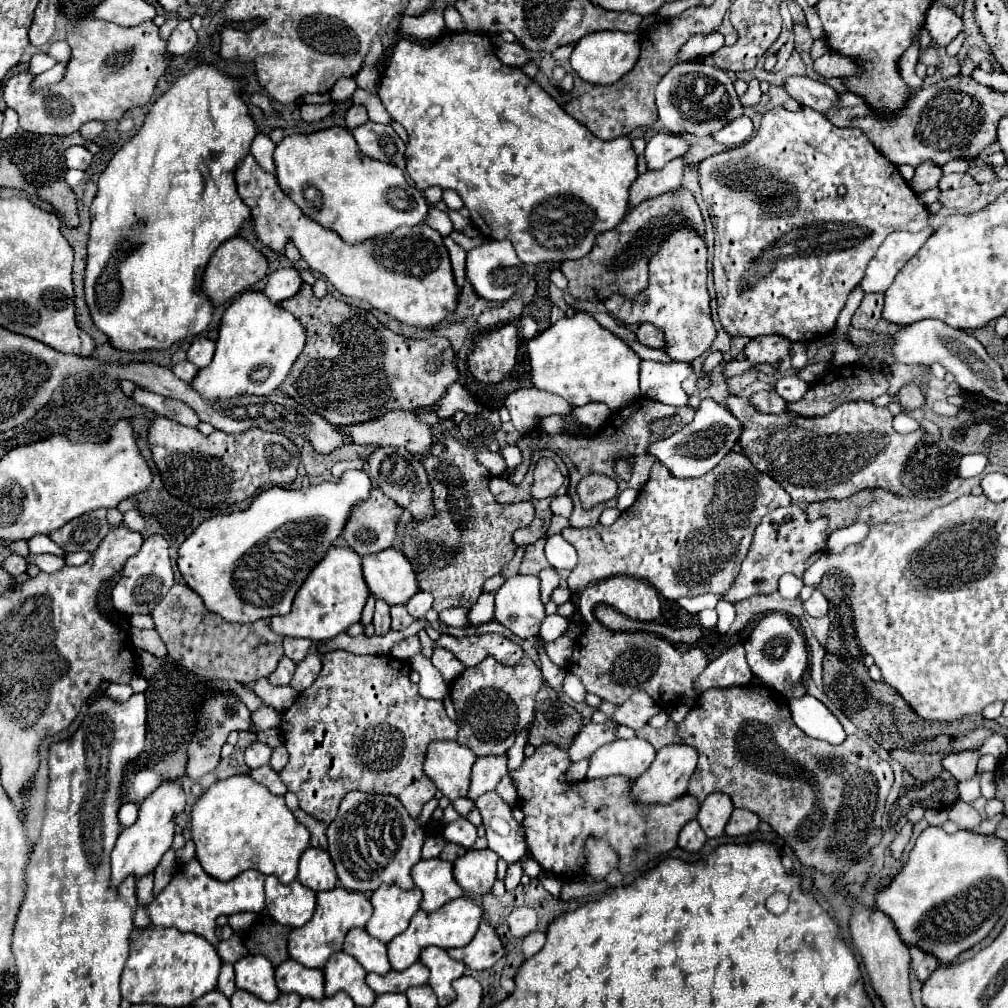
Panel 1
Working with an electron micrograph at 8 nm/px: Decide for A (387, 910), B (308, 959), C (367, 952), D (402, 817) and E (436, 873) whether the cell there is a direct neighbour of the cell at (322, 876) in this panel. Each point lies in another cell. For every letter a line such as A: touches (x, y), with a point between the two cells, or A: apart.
A: apart
B: touches (327, 890)
C: apart
D: touches (333, 865)
E: apart

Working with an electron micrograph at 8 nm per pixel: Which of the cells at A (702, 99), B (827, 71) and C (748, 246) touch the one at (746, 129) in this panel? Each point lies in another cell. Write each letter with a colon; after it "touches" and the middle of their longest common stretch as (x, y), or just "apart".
A: touches (725, 124)
B: apart
C: touches (743, 142)

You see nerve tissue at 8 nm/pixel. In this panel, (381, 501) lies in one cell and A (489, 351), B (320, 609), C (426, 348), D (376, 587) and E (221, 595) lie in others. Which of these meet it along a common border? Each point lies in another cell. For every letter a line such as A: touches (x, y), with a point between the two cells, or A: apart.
A: apart
B: touches (355, 552)
C: apart
D: touches (377, 552)
E: touches (353, 510)

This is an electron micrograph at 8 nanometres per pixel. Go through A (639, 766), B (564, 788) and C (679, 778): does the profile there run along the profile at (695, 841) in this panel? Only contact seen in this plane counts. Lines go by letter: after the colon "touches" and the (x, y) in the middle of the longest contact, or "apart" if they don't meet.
A: apart
B: touches (682, 829)
C: apart

